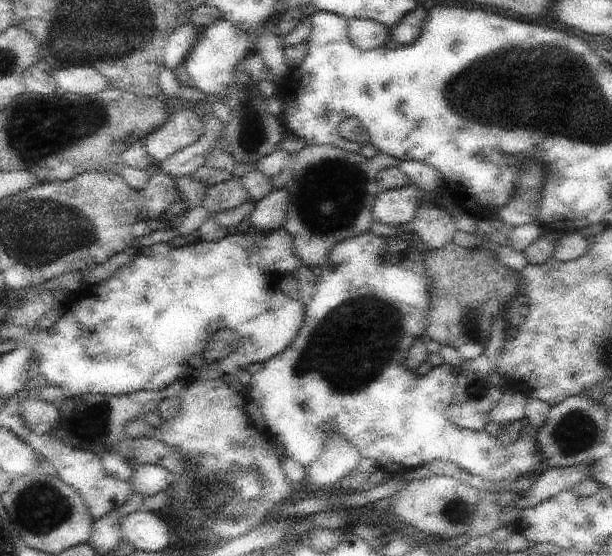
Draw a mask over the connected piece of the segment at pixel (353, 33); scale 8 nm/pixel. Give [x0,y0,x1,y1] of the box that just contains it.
[349,18,391,51]

